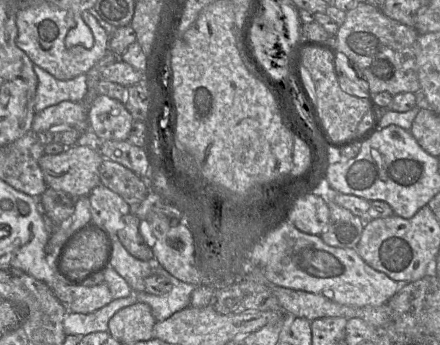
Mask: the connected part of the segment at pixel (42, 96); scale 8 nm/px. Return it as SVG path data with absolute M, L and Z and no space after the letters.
M35 64L33 70L38 78L34 105L36 113L63 101L83 102L87 98L86 74L70 80L58 80Z

